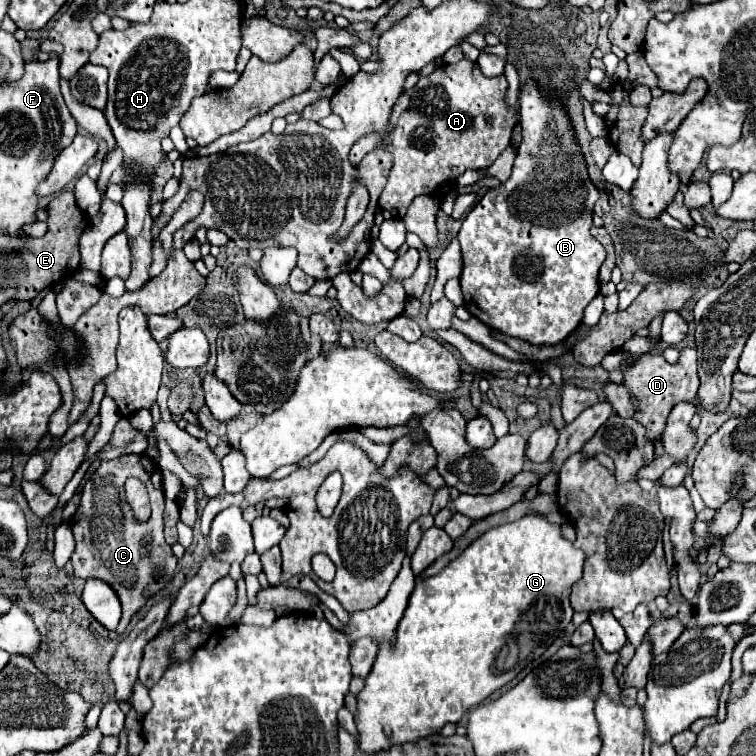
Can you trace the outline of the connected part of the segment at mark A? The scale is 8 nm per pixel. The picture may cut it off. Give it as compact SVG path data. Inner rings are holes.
M461 59L453 65L441 65L431 75L421 77L413 89L403 91L395 103L395 109L399 113L397 125L391 129L385 141L385 149L393 157L393 167L379 197L379 207L383 211L389 211L393 217L405 217L407 207L415 197L435 195L443 185L451 185L465 171L493 165L501 151L511 145L511 131L515 127L515 115L503 101L505 91L505 75L485 77L479 65L469 59Z

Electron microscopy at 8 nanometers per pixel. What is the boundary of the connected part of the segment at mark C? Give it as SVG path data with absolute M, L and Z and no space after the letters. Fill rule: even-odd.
M125 455L113 461L101 461L83 487L81 507L71 519L71 529L77 543L71 555L73 573L81 579L97 577L115 587L123 605L123 617L117 625L117 633L123 633L133 613L143 607L145 601L163 587L163 583L167 583L169 573L175 571L177 565L171 545L163 539L163 487L159 465L147 455ZM129 477L143 481L149 491L153 513L147 523L137 523L125 501L123 483ZM147 537L149 543L143 545ZM157 571L161 571L163 577L155 579Z

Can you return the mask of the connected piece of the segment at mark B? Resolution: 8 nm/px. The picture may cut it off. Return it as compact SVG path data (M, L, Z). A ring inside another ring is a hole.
M527 81L527 85L521 87L519 103L521 103L521 109L519 109L521 121L519 123L523 127L523 141L517 147L517 157L515 157L513 173L511 173L511 177L499 189L489 189L483 195L483 199L463 219L459 235L457 235L457 239L461 243L461 251L463 251L463 273L461 273L459 281L461 281L461 289L463 289L465 307L467 307L467 311L473 317L477 317L479 321L483 321L485 325L491 325L493 329L499 329L499 331L507 333L511 337L519 337L519 339L523 339L523 341L527 341L531 345L555 345L555 343L561 343L563 339L567 339L567 335L571 335L579 327L579 323L583 319L585 307L599 293L597 273L599 273L599 267L601 267L601 263L605 259L605 249L589 233L591 223L593 223L591 215L593 215L593 205L597 201L597 189L589 181L589 175L587 175L587 169L585 169L585 161L583 161L583 155L581 155L581 151L579 151L579 147L575 143L569 119L567 119L567 115L563 115L561 107L555 107L555 99L549 99L549 93L541 91L533 81Z

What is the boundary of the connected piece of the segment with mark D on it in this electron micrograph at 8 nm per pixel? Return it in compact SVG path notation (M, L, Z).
M683 349L679 363L669 365L661 355L641 355L639 361L635 361L633 367L625 371L623 383L607 383L605 385L605 397L615 407L619 417L635 417L643 427L647 429L647 437L653 441L655 437L661 437L667 415L671 407L679 401L691 401L699 387L699 375L697 375L697 351L695 349Z

